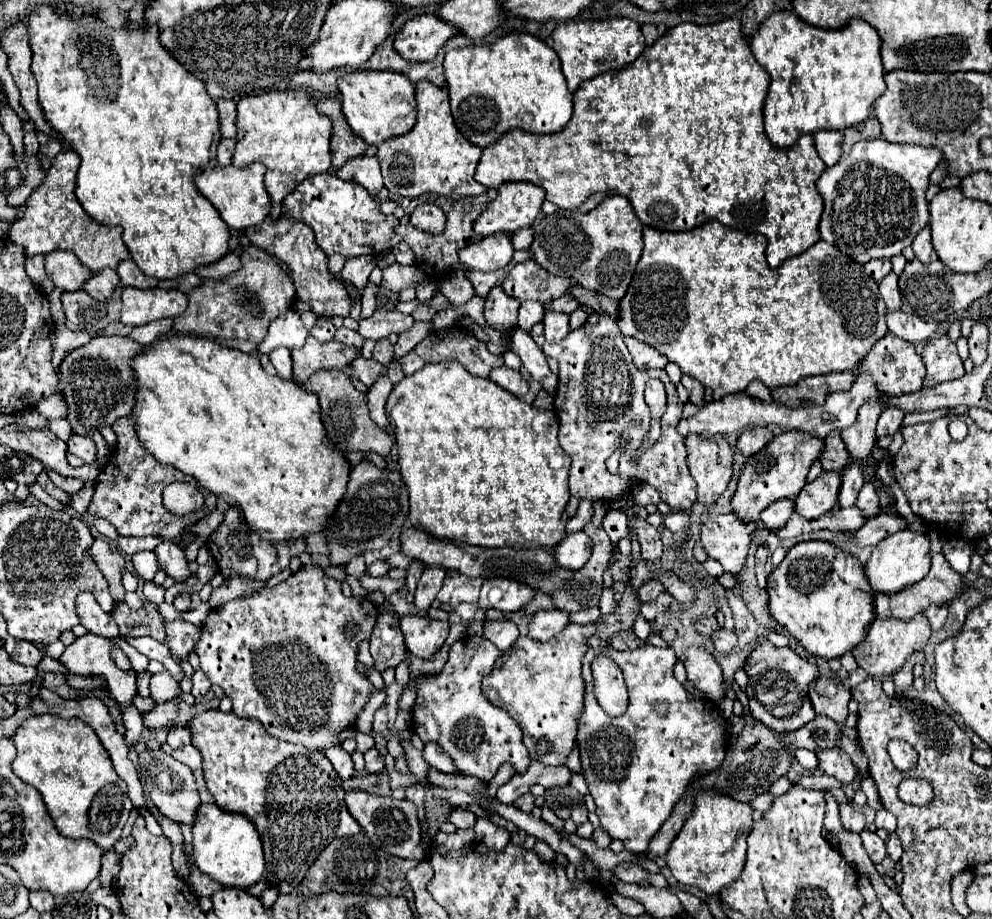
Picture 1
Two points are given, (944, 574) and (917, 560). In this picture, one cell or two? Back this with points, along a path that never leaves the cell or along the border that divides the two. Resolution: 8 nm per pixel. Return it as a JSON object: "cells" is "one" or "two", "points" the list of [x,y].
{"cells":"two","points":[[875,594],[896,594],[898,591],[903,591],[906,587],[919,583],[924,577],[928,576],[933,560],[928,533]]}

